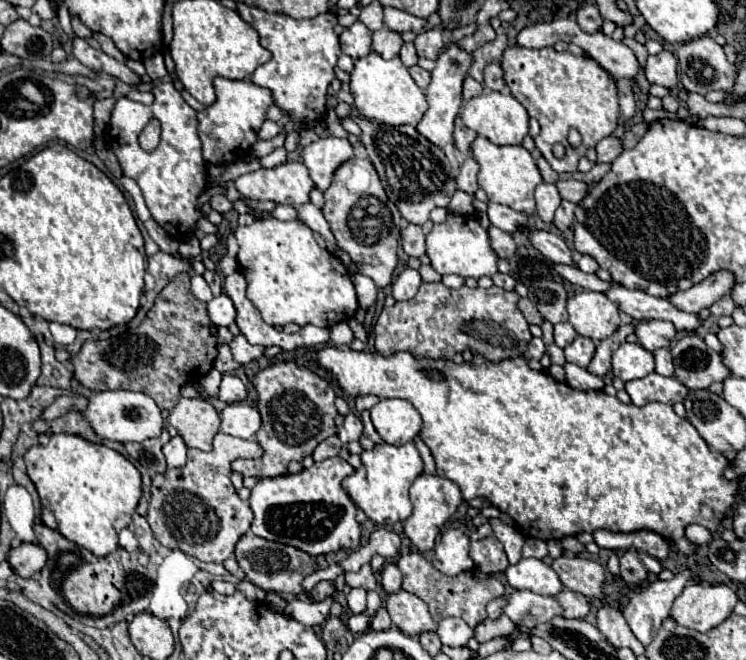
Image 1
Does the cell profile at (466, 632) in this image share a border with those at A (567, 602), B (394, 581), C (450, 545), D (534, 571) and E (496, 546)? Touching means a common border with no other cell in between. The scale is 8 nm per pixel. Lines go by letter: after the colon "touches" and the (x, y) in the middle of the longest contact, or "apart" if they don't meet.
A: apart
B: apart
C: apart
D: apart
E: apart

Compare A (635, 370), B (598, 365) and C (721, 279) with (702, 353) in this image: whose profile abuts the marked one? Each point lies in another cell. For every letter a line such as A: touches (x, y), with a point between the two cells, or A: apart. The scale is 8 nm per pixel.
A: apart
B: apart
C: apart

